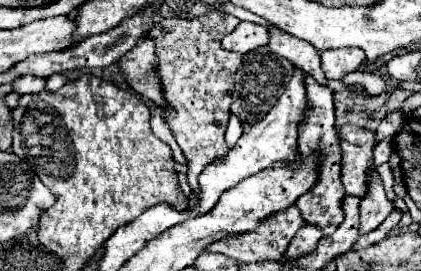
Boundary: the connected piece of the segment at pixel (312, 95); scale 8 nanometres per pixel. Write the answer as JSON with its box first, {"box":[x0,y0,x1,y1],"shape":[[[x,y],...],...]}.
{"box":[297,76,345,236],"shape":[[[305,76],[305,86],[307,86],[307,98],[309,98],[309,110],[307,118],[301,124],[299,132],[299,152],[301,156],[311,156],[317,154],[321,164],[319,164],[319,180],[317,184],[303,194],[297,200],[297,208],[301,210],[301,216],[307,224],[313,224],[321,228],[323,236],[331,236],[331,232],[341,224],[343,220],[343,208],[341,200],[345,198],[345,188],[341,184],[341,148],[339,148],[339,134],[335,130],[335,116],[333,116],[333,92],[325,86],[319,86],[311,76]]]}

